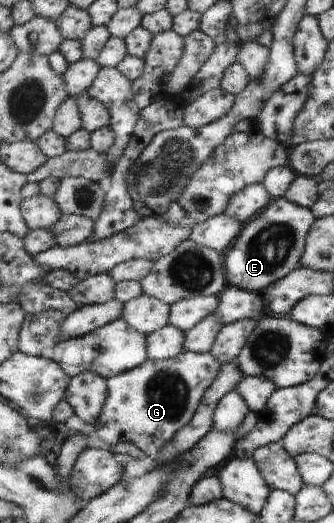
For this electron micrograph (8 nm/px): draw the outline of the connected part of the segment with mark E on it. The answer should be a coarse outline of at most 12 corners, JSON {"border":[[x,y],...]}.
{"border":[[278,198],[225,254],[264,293],[302,265],[317,215]]}

